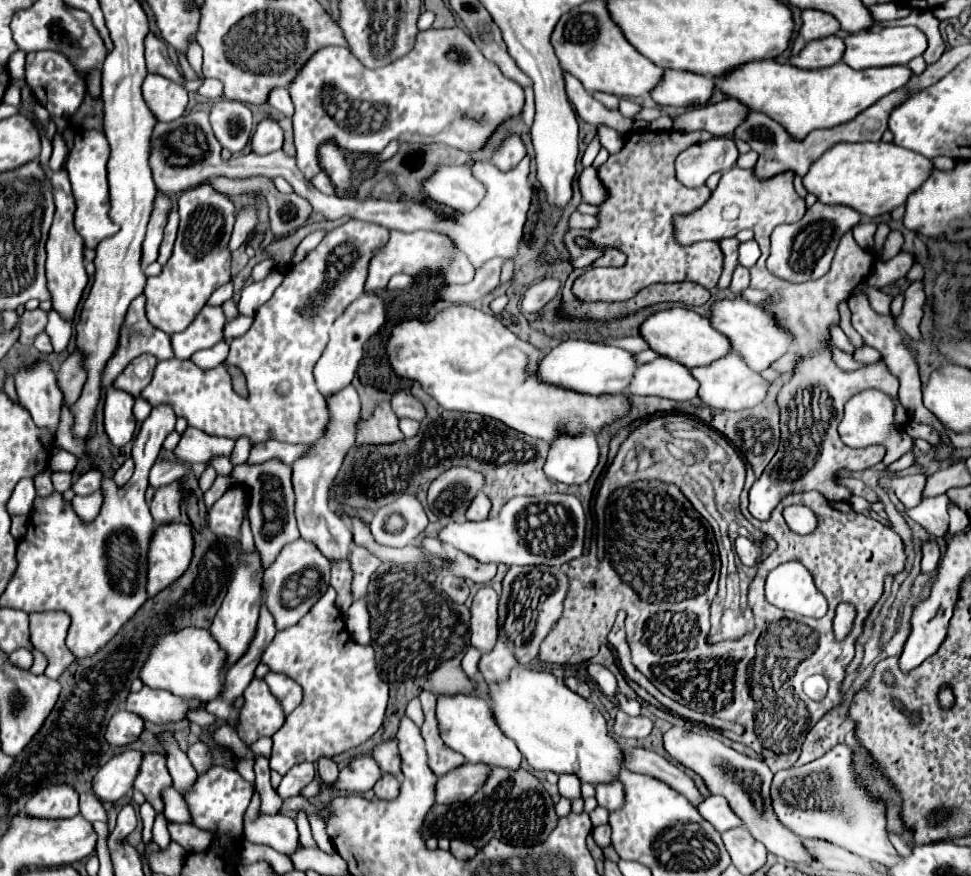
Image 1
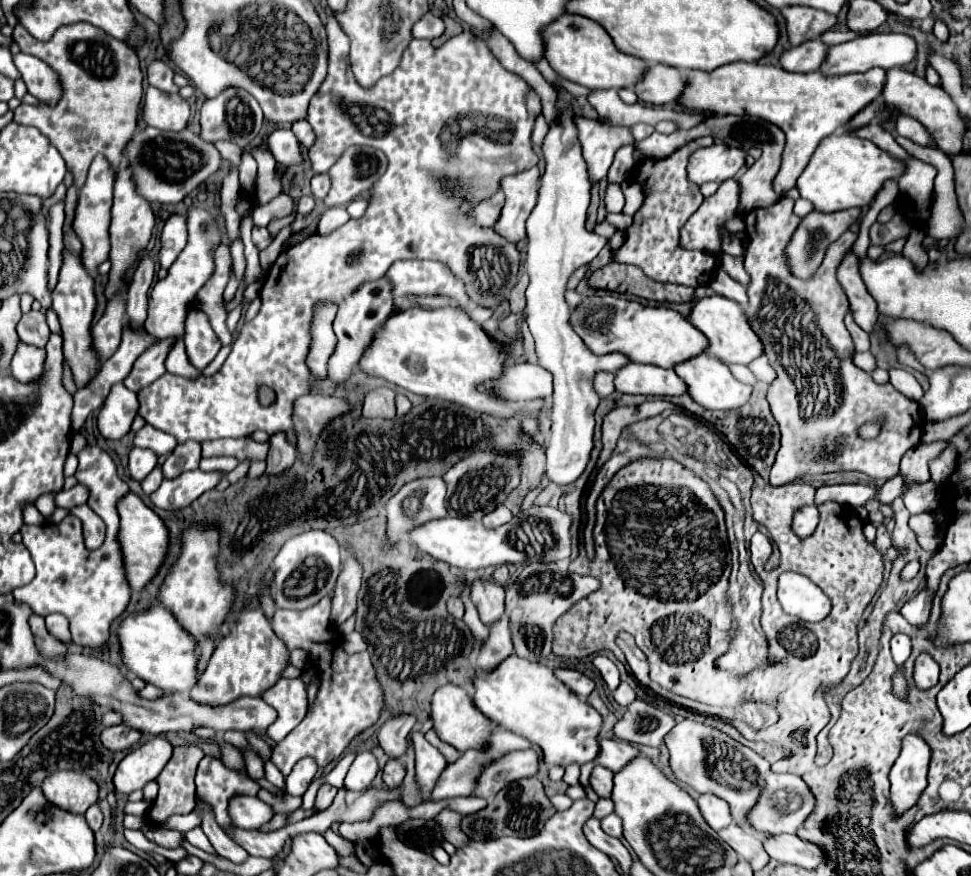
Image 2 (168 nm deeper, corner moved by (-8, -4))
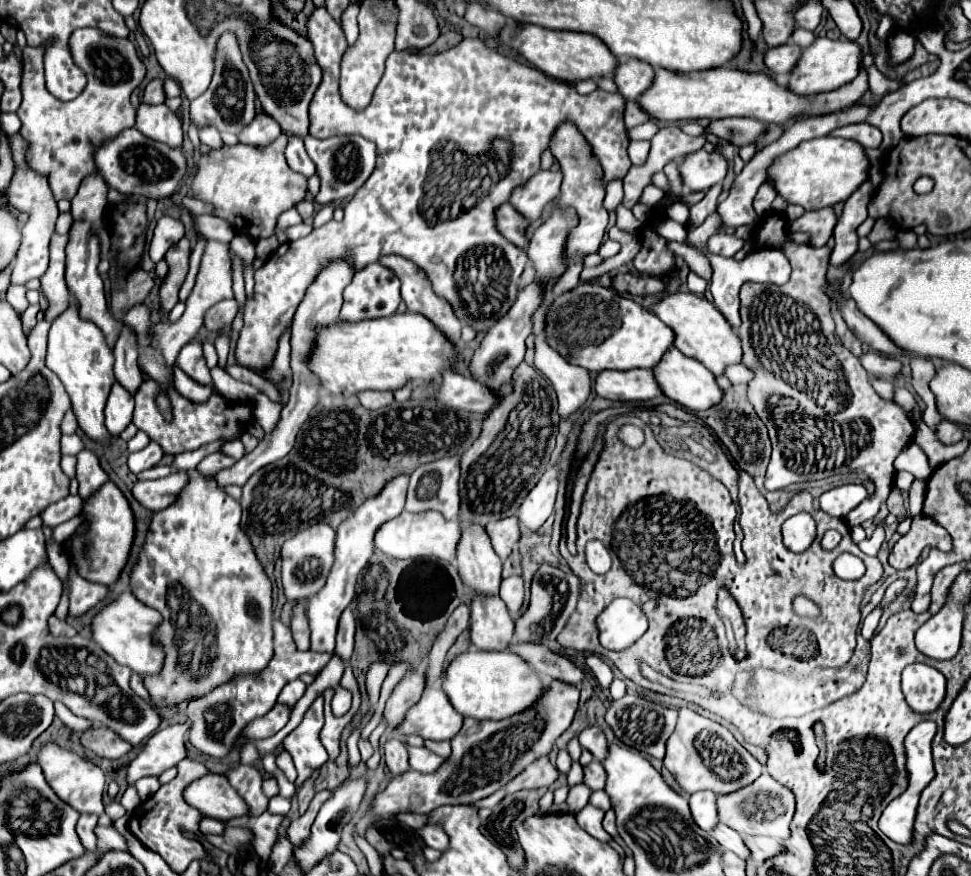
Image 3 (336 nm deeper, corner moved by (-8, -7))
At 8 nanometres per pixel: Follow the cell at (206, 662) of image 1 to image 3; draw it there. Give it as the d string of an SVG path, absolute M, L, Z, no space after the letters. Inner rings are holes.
M123 593L119 599L109 603L103 611L99 611L93 619L93 639L101 645L101 649L111 655L117 663L129 667L139 675L159 675L163 671L165 651L159 643L153 641L157 627L161 625L161 615L153 607L139 603L133 593Z

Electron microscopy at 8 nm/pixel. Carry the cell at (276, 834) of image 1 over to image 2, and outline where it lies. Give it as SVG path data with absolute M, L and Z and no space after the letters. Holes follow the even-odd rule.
M255 796L229 798L227 812L231 816L231 822L237 828L245 828L245 830L257 830L259 826L263 826L267 820L273 818L273 808Z

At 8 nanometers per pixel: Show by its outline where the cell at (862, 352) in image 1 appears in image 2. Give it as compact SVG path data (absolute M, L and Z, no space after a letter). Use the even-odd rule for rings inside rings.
M889 370L889 376L891 376L891 384L901 394L907 394L911 400L917 402L923 396L921 386L919 386L919 382L915 380L915 376L911 372L905 372L905 370Z

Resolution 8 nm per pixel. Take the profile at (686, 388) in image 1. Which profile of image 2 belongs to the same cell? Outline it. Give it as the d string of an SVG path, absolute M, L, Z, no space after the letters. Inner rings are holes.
M625 364L615 374L615 390L621 394L645 396L681 396L687 394L685 382L667 368L649 364Z

